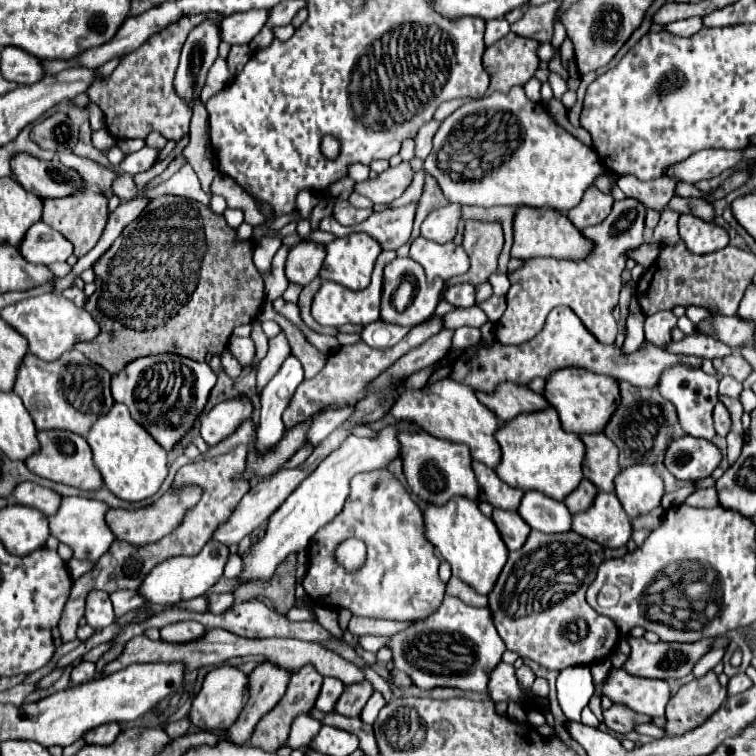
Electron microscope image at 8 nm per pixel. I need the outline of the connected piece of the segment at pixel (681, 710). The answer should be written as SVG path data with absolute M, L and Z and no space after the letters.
M709 670L703 678L697 678L689 684L683 684L679 692L671 698L671 706L665 714L665 734L667 736L681 736L695 726L703 724L711 712L715 712L727 692L719 684L717 674Z

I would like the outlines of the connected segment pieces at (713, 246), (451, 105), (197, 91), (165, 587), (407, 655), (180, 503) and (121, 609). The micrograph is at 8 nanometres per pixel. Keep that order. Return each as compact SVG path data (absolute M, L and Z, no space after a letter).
M683 214L679 218L679 236L695 254L711 254L729 244L729 234L723 226L693 214Z
M453 99L443 102L436 110L434 119L442 121L465 103L465 99Z
M213 22L199 24L185 40L179 68L175 74L175 90L187 102L189 108L201 96L209 68L217 58L219 46L219 26Z
M209 540L203 546L203 550L195 556L175 556L175 558L169 558L167 562L161 562L159 566L155 566L145 576L145 580L141 582L137 592L149 606L151 604L175 604L181 600L191 600L191 598L203 596L221 578L227 556L229 556L229 550L225 544Z
M445 596L443 604L435 614L425 620L415 622L409 630L399 632L391 638L385 636L361 636L359 644L369 650L377 652L381 646L389 642L393 650L395 668L403 670L411 676L411 680L423 688L459 688L479 694L489 694L489 676L495 666L501 662L505 642L499 638L489 608L475 608L459 598Z
M187 486L181 490L169 490L165 492L155 504L141 508L141 510L123 510L123 508L111 508L105 514L105 522L109 526L109 530L113 532L115 540L123 540L129 542L131 546L145 546L151 542L157 542L159 538L167 536L183 518L185 510L189 510L191 506L197 504L197 500L201 498L201 490L197 486Z
M119 590L111 594L111 604L113 610L117 612L117 616L123 616L125 612L143 606L143 600L135 594L135 590Z

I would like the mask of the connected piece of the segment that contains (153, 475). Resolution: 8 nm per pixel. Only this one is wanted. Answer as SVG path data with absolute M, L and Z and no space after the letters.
M115 404L87 434L87 442L93 450L93 462L99 468L105 486L125 502L141 502L151 498L161 488L167 476L167 454L165 450L139 426L127 406Z

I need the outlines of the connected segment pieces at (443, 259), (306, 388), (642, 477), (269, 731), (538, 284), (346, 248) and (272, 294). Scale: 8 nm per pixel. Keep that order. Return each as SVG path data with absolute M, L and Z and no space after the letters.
M419 236L417 240L413 240L409 256L425 268L425 274L429 278L439 276L443 280L449 280L469 270L467 252L453 242L437 244Z
M433 316L429 318L427 322L415 326L409 330L409 334L395 346L387 348L387 350L377 350L377 348L371 348L367 346L365 342L359 342L359 344L351 344L351 346L341 346L335 354L331 354L327 358L327 364L325 368L311 380L303 380L301 386L297 388L295 396L291 398L285 414L283 414L283 422L285 422L285 428L291 428L293 424L297 422L303 422L307 420L309 416L313 416L317 410L321 410L323 406L335 406L335 408L341 408L345 404L357 404L361 398L363 398L363 390L365 386L377 378L381 372L385 372L397 358L401 358L403 354L407 354L409 350L417 348L419 344L423 344L427 338L439 334L439 330L443 328L443 316Z
M639 464L621 470L621 474L615 478L615 494L627 516L637 518L649 514L661 504L665 486L663 478L653 466Z
M305 664L301 670L297 670L297 672L291 676L289 688L287 688L285 696L279 700L279 704L277 704L269 714L265 714L265 716L259 720L259 724L257 724L257 728L255 728L253 736L251 736L253 744L259 746L259 748L263 748L263 750L267 750L267 752L277 752L277 750L287 742L287 738L289 738L291 722L293 722L299 714L305 714L307 710L313 708L313 704L315 704L315 700L317 700L317 694L319 694L319 690L321 690L321 684L323 684L323 676L315 670L315 666Z
M635 198L615 200L611 214L595 226L587 226L581 232L591 238L597 246L595 250L579 260L557 260L557 258L531 258L523 268L509 274L511 288L507 292L507 310L495 326L495 336L503 344L519 344L531 340L545 322L545 316L555 306L569 306L581 322L599 338L599 342L613 342L617 336L617 322L613 318L613 308L621 290L621 272L625 268L625 250L643 244L645 228L645 206Z
M353 232L327 244L327 258L321 268L321 280L337 282L349 290L369 286L375 260L381 246L365 232Z
M283 244L275 258L273 258L273 264L271 264L271 272L263 276L265 280L265 300L267 302L273 302L275 298L279 298L285 288L287 288L287 276L285 276L285 260L287 260L287 254L289 254L289 246Z

